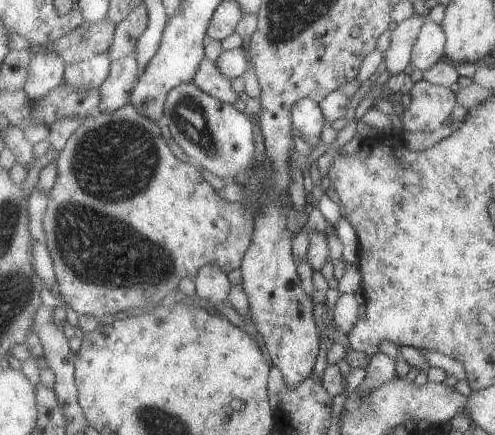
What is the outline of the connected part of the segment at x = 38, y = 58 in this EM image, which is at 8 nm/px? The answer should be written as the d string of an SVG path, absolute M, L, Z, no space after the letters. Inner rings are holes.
M41 50L33 51L33 60L29 64L29 78L25 84L26 94L32 100L47 96L53 88L57 88L66 75L66 63L57 52Z

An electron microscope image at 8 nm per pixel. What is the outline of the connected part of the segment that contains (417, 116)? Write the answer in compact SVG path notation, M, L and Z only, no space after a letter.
M421 79L410 90L411 103L401 114L403 129L417 132L435 132L457 104L457 94L451 88L435 86Z

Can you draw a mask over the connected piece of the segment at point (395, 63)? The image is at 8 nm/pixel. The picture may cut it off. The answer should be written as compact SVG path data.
M414 14L397 24L392 31L390 38L390 47L383 53L386 61L386 69L391 75L403 72L409 64L412 64L412 52L414 51L415 42L423 30L423 26L430 19L428 15Z

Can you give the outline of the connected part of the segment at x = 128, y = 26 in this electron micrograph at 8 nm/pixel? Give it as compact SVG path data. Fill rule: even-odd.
M139 2L139 6L131 12L131 16L117 25L113 45L108 51L111 61L135 53L137 40L147 30L148 23L149 12L146 2Z

